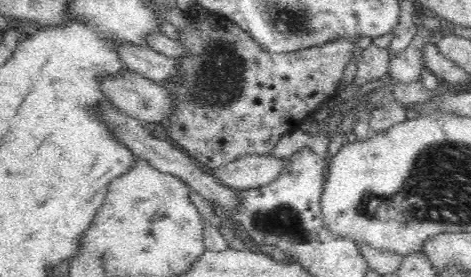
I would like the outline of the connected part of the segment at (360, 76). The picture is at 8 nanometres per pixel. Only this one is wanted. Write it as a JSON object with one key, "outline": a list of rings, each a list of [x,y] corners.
{"outline":[[[373,44],[363,51],[360,50],[357,59],[358,71],[354,83],[359,87],[383,77],[388,72],[391,57],[388,49],[381,49]]]}

